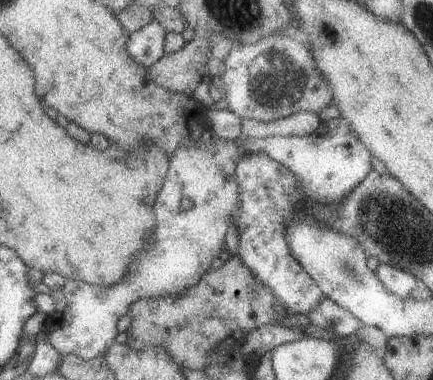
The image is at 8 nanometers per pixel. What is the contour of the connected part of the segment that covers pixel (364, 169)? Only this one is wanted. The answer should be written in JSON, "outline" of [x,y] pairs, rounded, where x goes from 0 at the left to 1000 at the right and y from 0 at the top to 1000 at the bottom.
{"outline":[[[790,311],[739,318],[716,353],[697,358],[624,358],[610,363],[573,363],[559,374],[554,403],[614,405],[628,421],[658,437],[693,484],[693,505],[702,532],[730,537],[785,537],[808,500],[836,479],[836,468],[855,447],[855,405],[845,389],[808,353],[799,321]]]}

